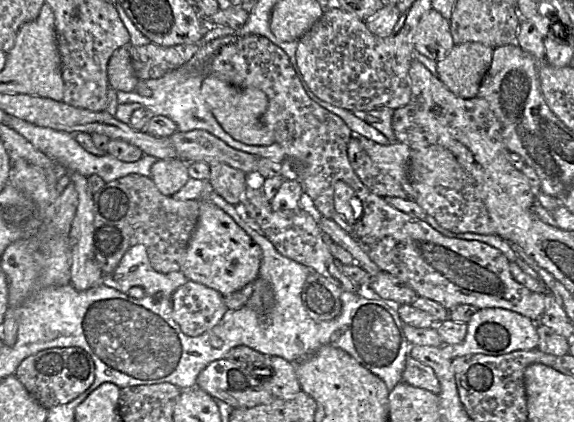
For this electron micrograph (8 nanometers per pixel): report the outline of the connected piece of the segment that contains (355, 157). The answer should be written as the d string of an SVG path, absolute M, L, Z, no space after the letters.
M356 137L348 143L348 159L361 182L374 194L410 199L395 178L376 166Z

